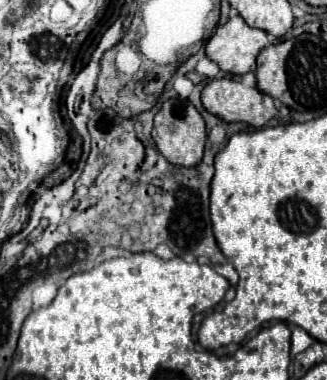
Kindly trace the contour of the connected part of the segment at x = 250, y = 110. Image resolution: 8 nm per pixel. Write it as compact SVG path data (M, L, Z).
M229 78L211 80L201 92L201 102L205 110L219 120L245 122L253 128L265 126L277 114L273 98Z

